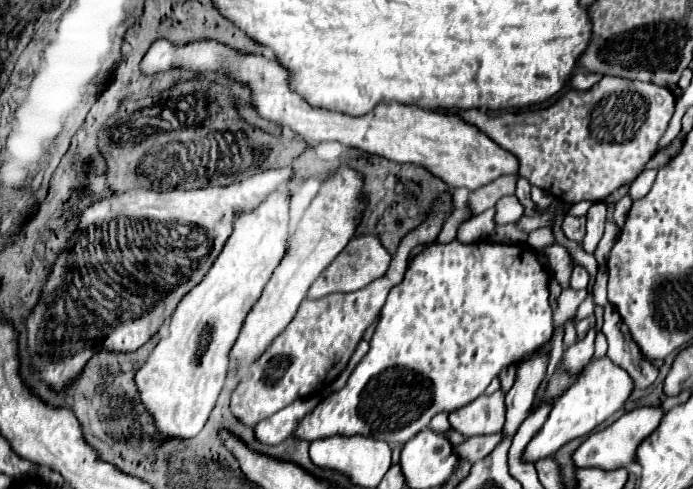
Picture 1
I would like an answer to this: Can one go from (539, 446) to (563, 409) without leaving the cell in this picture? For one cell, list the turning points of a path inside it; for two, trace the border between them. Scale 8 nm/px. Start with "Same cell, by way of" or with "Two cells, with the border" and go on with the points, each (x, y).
Same cell, by way of (553, 422)

